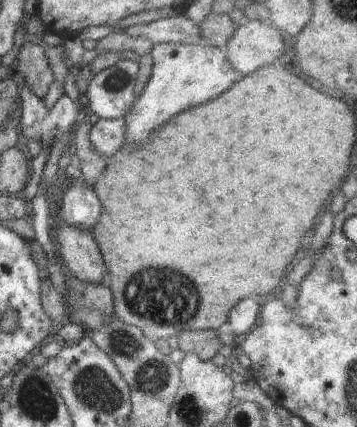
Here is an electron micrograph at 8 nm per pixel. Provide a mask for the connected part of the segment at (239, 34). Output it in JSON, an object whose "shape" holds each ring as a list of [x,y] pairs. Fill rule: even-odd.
{"shape":[[[246,20],[233,33],[225,53],[232,66],[248,76],[264,64],[276,62],[284,54],[283,32],[268,22]]]}

